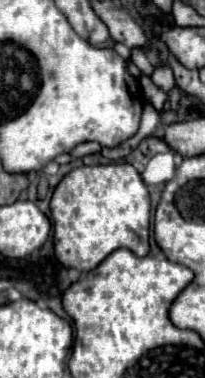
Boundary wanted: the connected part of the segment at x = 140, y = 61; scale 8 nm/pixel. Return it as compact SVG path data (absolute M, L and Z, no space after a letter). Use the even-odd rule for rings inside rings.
M134 47L132 49L132 63L142 71L142 73L146 73L146 75L152 75L152 71L154 71L154 67L150 65L150 61L146 59L146 55L144 55L144 51L140 49L140 47Z

